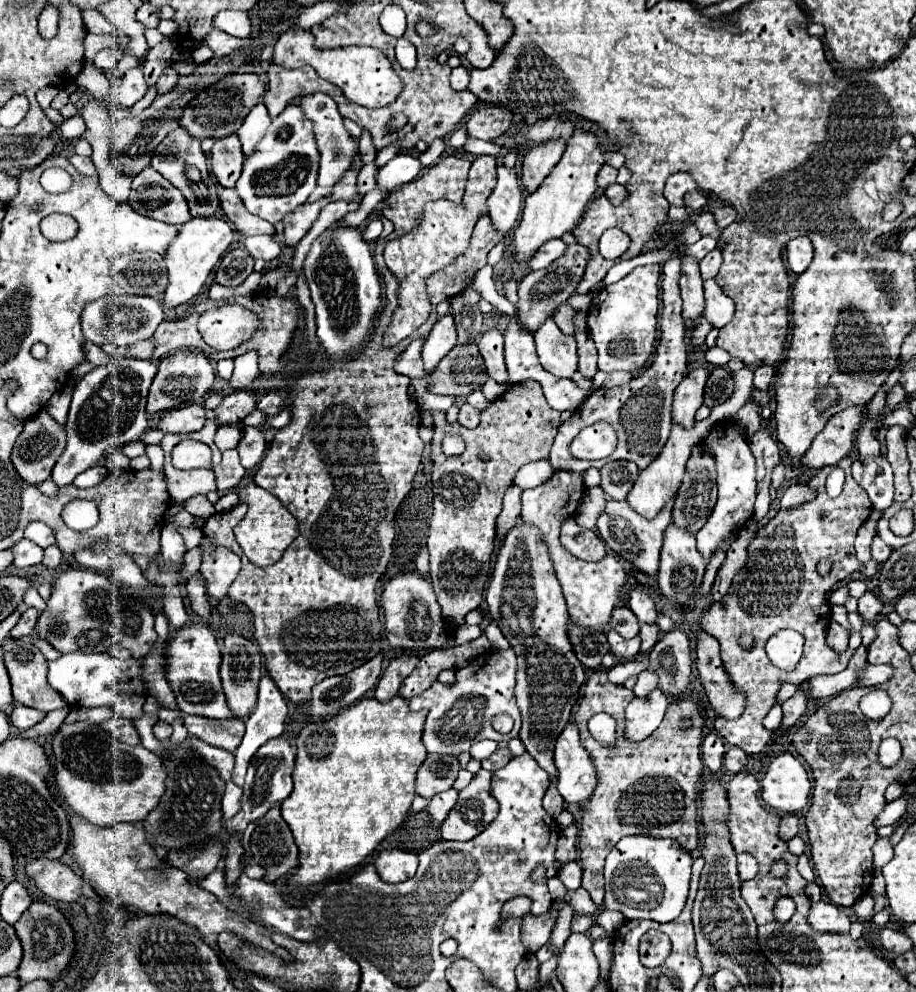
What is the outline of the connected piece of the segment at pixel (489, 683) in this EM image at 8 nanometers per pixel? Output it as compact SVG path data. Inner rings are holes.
M493 651L477 657L469 667L459 669L457 683L451 687L441 685L439 681L433 683L431 689L415 695L409 699L411 711L417 709L429 709L425 731L423 731L423 743L429 753L451 753L459 755L463 751L469 751L469 747L481 739L493 739L493 741L509 741L511 737L519 735L521 727L521 715L515 705L515 671L517 671L517 657L509 651ZM497 713L507 713L515 719L515 727L509 735L501 735L491 727L491 717Z

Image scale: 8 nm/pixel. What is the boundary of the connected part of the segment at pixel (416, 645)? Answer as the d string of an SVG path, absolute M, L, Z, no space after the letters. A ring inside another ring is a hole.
M407 571L395 575L381 593L381 609L385 617L385 635L391 647L413 651L413 649L441 649L447 645L441 607L437 603L429 579L423 577L421 573Z

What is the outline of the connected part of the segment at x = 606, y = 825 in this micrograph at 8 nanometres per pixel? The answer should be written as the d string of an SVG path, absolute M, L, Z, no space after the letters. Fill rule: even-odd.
M599 669L599 671L593 671L589 675L589 679L585 683L585 697L581 699L577 713L575 713L575 723L577 723L579 733L581 733L581 745L589 753L589 757L597 769L597 787L591 795L591 799L583 807L583 817L581 817L581 825L579 825L579 845L577 845L579 847L579 861L583 863L583 889L589 891L591 901L597 907L603 907L603 897L605 897L605 889L603 889L605 857L617 845L617 841L621 837L625 837L625 835L675 837L687 851L693 851L699 847L699 829L697 829L697 809L699 807L695 801L699 797L699 781L701 781L701 775L705 771L705 765L701 759L705 719L701 717L699 707L691 699L679 697L679 699L671 701L671 705L667 707L667 713L665 713L665 721L659 725L659 729L651 737L647 737L641 743L629 743L623 737L623 729L625 729L625 707L631 699L633 699L631 689L625 689L623 685L611 683L607 679L607 669ZM601 711L609 713L617 721L617 743L613 749L607 749L601 743L597 743L587 731L587 721L595 713L601 713ZM683 717L693 719L691 729L679 727Z

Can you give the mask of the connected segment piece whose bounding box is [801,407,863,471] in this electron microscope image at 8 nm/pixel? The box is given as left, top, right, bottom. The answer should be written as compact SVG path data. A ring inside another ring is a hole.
M849 407L829 419L825 429L815 437L813 445L801 459L805 471L839 463L853 447L855 433L863 419L863 407Z

